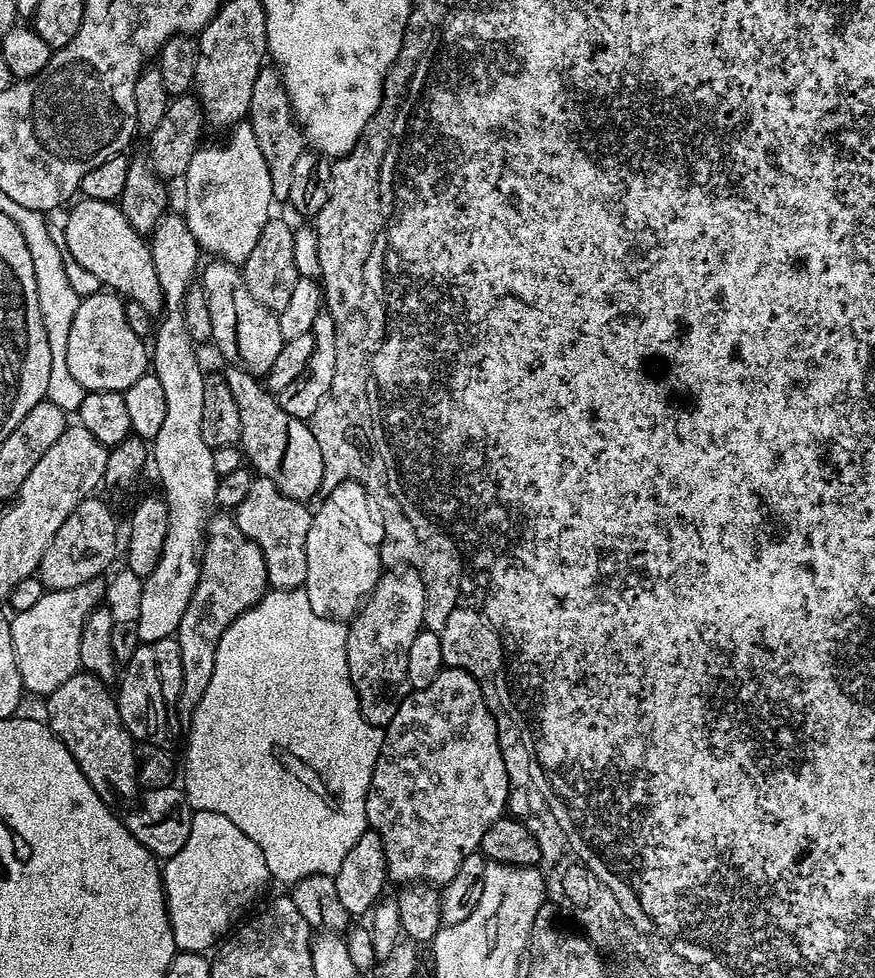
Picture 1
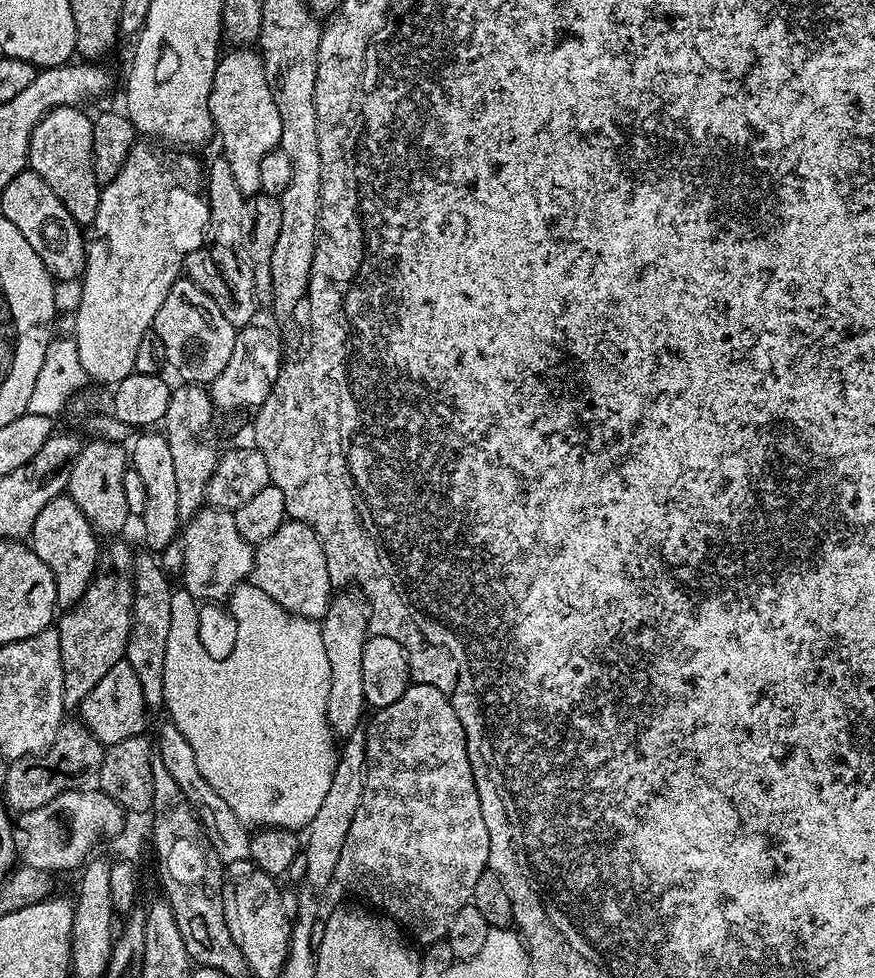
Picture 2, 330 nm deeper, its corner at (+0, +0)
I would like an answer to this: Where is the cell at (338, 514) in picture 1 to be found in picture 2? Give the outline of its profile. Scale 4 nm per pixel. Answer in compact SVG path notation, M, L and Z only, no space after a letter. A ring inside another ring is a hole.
M352 590L333 595L332 604L320 629L322 642L326 642L326 658L330 662L330 698L326 718L333 733L337 737L346 738L361 727L360 718L364 714L364 708L366 709L362 682L362 650L370 635L370 613L365 597Z

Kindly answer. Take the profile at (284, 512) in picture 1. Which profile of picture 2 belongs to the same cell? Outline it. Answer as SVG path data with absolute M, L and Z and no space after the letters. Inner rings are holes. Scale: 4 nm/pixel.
M288 518L266 542L255 545L255 556L250 582L262 590L278 606L282 606L293 616L305 616L311 620L323 621L332 604L334 586L326 570L326 554L318 534L310 526Z

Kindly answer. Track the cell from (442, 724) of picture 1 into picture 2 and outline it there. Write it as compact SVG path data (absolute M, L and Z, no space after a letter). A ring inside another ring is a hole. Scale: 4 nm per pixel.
M412 682L402 694L402 698L398 698L398 702L379 709L375 715L376 717L369 722L368 728L366 724L368 737L366 790L362 790L362 802L358 802L358 814L354 814L354 822L350 822L350 834L346 834L346 846L342 846L342 858L338 858L334 880L337 885L341 884L342 887L349 888L354 895L369 900L364 902L371 905L373 909L395 920L413 941L421 940L421 945L427 946L447 937L450 922L454 922L454 914L458 914L458 910L462 910L462 906L466 906L471 901L474 886L478 886L478 878L482 878L482 874L488 868L490 834L486 834L486 818L482 818L482 802L478 802L478 790L468 757L466 734L462 730L462 722L458 722L458 714L454 706L450 706L448 696L429 684Z

